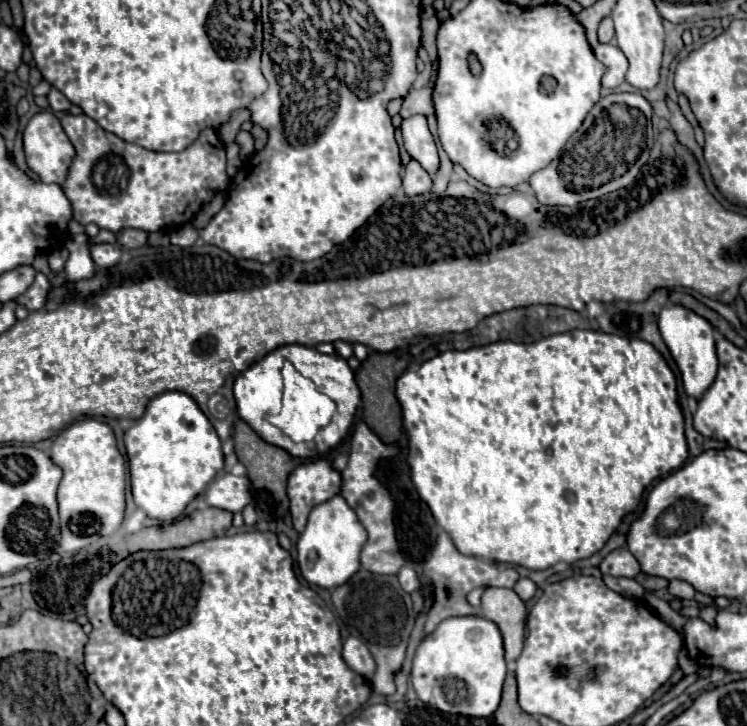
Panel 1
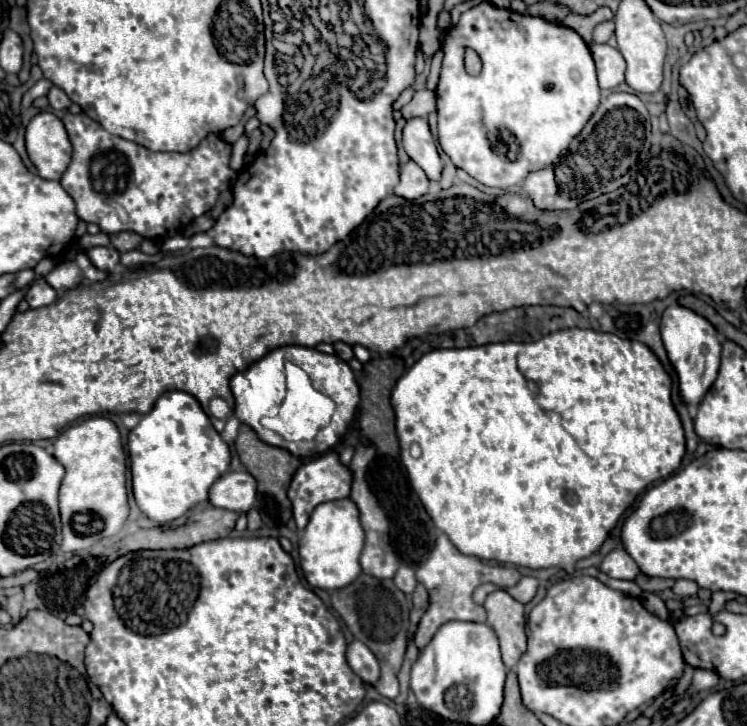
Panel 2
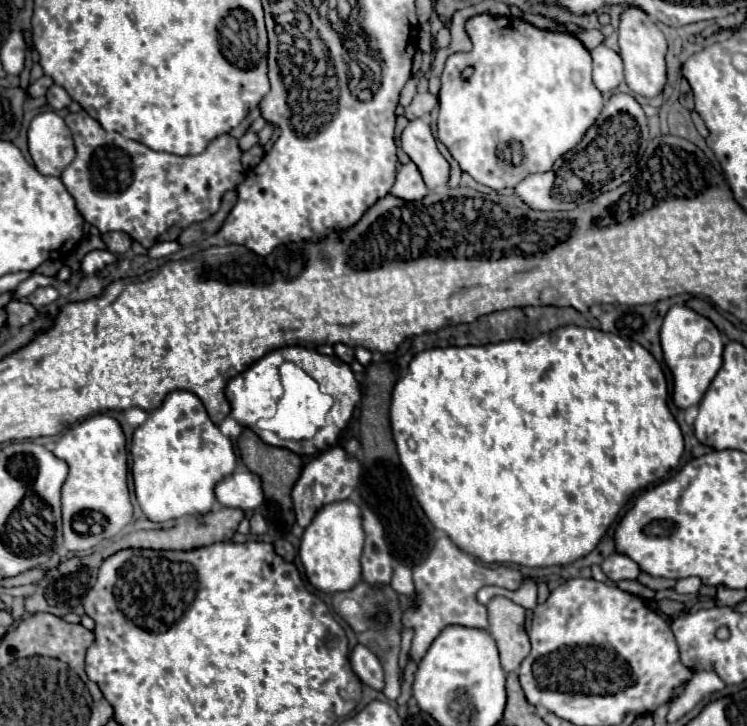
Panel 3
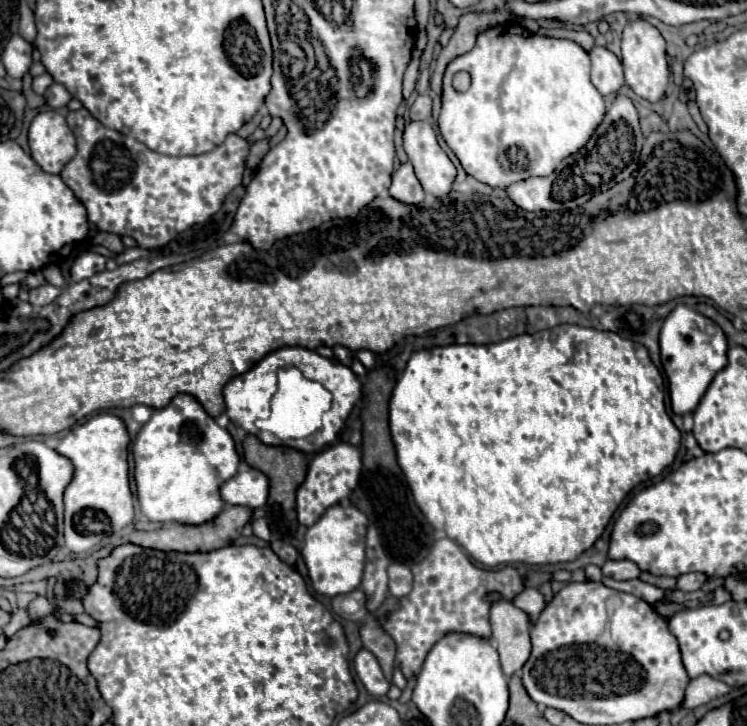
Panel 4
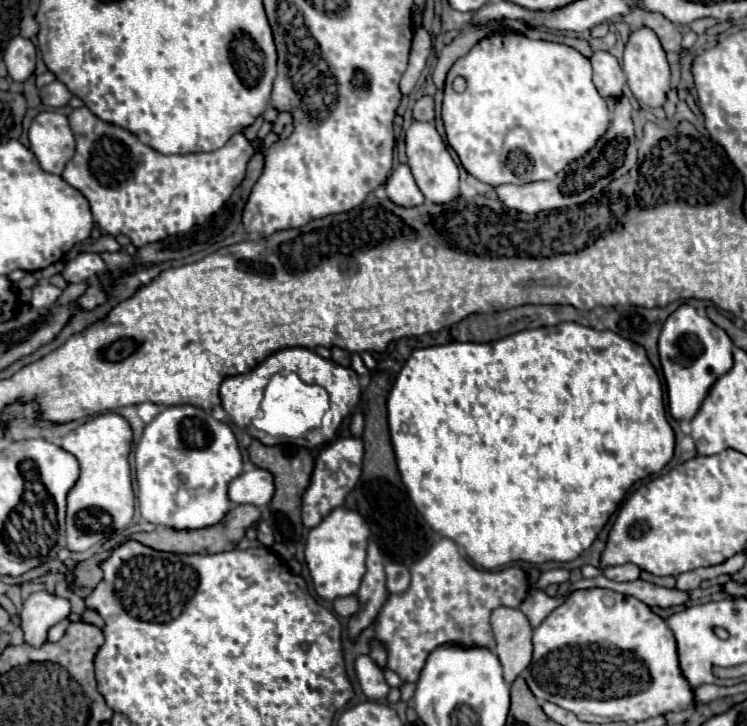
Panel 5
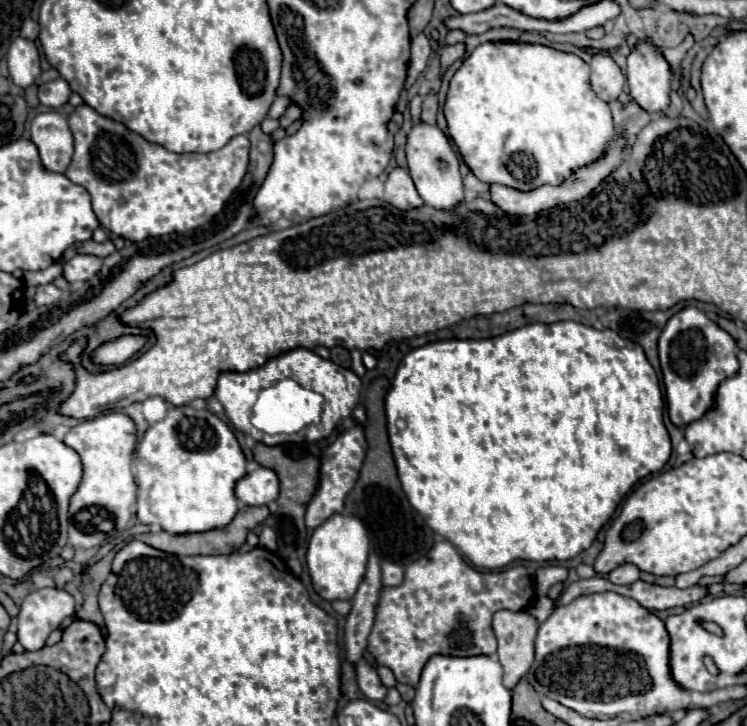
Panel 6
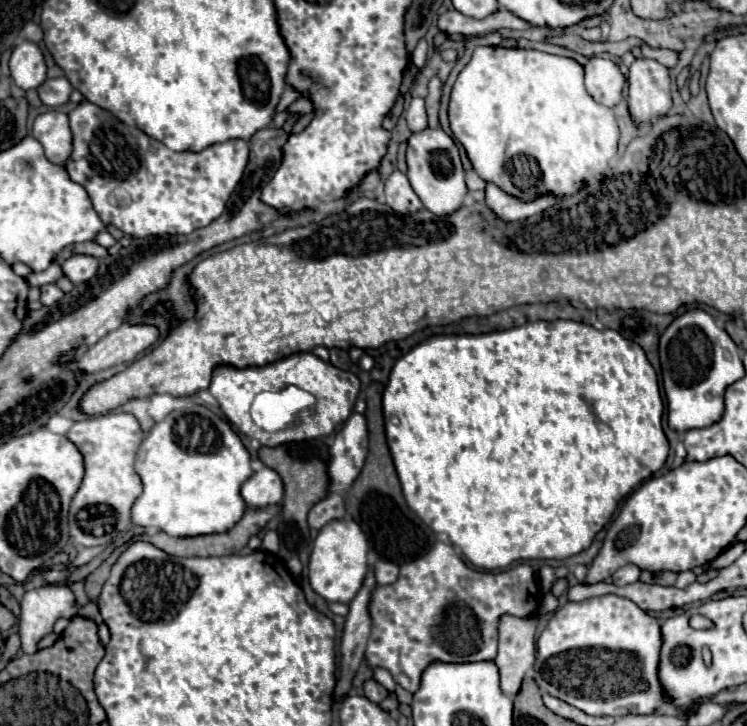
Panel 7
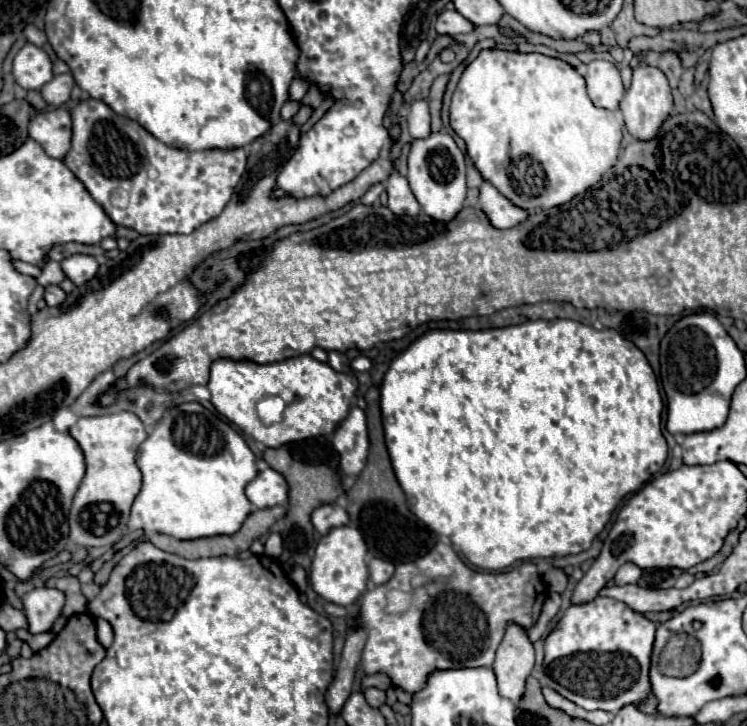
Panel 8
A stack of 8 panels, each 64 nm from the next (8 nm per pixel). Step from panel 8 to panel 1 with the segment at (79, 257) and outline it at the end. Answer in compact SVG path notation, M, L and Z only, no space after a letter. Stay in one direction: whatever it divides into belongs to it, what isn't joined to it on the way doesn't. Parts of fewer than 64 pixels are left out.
M90 244L90 256L96 266L112 268L122 256L122 248L118 244Z

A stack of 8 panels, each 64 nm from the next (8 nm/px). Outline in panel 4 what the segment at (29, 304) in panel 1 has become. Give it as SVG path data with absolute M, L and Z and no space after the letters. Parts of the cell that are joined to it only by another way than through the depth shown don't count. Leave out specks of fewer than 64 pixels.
M42 284L30 290L30 304L36 308L42 308L50 304L54 298L58 298L58 294L60 294L60 288L54 288L52 284Z

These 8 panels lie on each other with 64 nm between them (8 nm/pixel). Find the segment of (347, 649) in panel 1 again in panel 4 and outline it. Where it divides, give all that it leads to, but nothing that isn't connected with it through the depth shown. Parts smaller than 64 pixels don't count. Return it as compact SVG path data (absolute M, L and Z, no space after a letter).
M360 650L356 654L354 668L356 668L356 674L362 680L362 684L364 684L364 688L366 688L368 694L378 696L378 698L386 696L386 692L390 688L390 682L384 678L378 660L368 650Z

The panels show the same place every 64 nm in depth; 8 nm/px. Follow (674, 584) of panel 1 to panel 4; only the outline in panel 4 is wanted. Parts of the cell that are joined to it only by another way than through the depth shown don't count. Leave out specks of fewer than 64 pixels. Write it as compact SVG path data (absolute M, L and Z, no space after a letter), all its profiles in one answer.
M690 572L684 576L678 576L678 590L684 590L684 592L698 590L706 580L708 580L708 576L704 576L702 572Z

